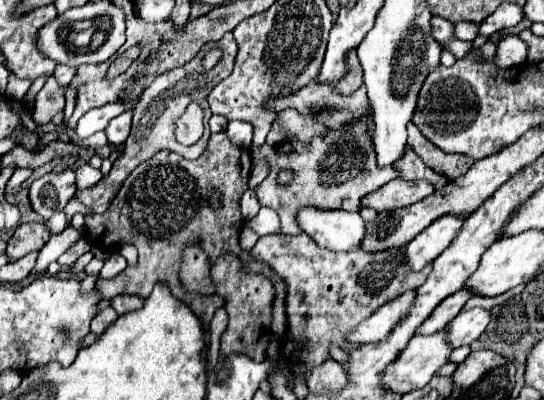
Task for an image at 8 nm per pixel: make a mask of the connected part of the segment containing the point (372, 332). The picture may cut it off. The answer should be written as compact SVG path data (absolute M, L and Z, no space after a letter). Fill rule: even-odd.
M408 290L406 294L398 296L394 302L386 302L386 306L378 308L354 334L350 334L350 342L354 344L366 344L366 342L380 342L384 340L398 322L402 322L410 308L416 302L416 290Z

